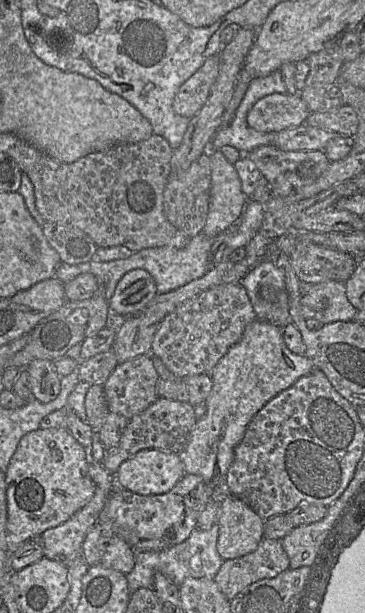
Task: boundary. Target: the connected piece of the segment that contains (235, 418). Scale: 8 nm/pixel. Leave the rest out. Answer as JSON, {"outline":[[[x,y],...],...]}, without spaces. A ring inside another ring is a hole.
{"outline":[[[258,319],[247,326],[242,338],[231,346],[215,365],[210,375],[212,388],[205,401],[206,413],[202,418],[197,419],[184,449],[179,453],[185,474],[200,476],[211,489],[211,496],[198,517],[197,529],[208,530],[213,524],[218,523],[220,504],[230,494],[226,473],[233,462],[234,449],[242,440],[249,422],[268,401],[313,369],[314,364],[306,355],[295,354],[286,347],[281,328]]]}

